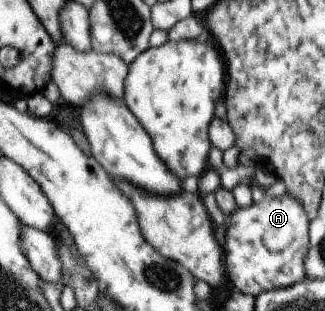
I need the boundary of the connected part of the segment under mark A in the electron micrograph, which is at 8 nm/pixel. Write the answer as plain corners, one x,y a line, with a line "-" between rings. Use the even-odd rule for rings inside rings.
288,194
265,196
245,208
234,208
224,219
223,264
229,282
243,294
258,294
292,286
305,279
303,259
308,247
309,219
303,207

